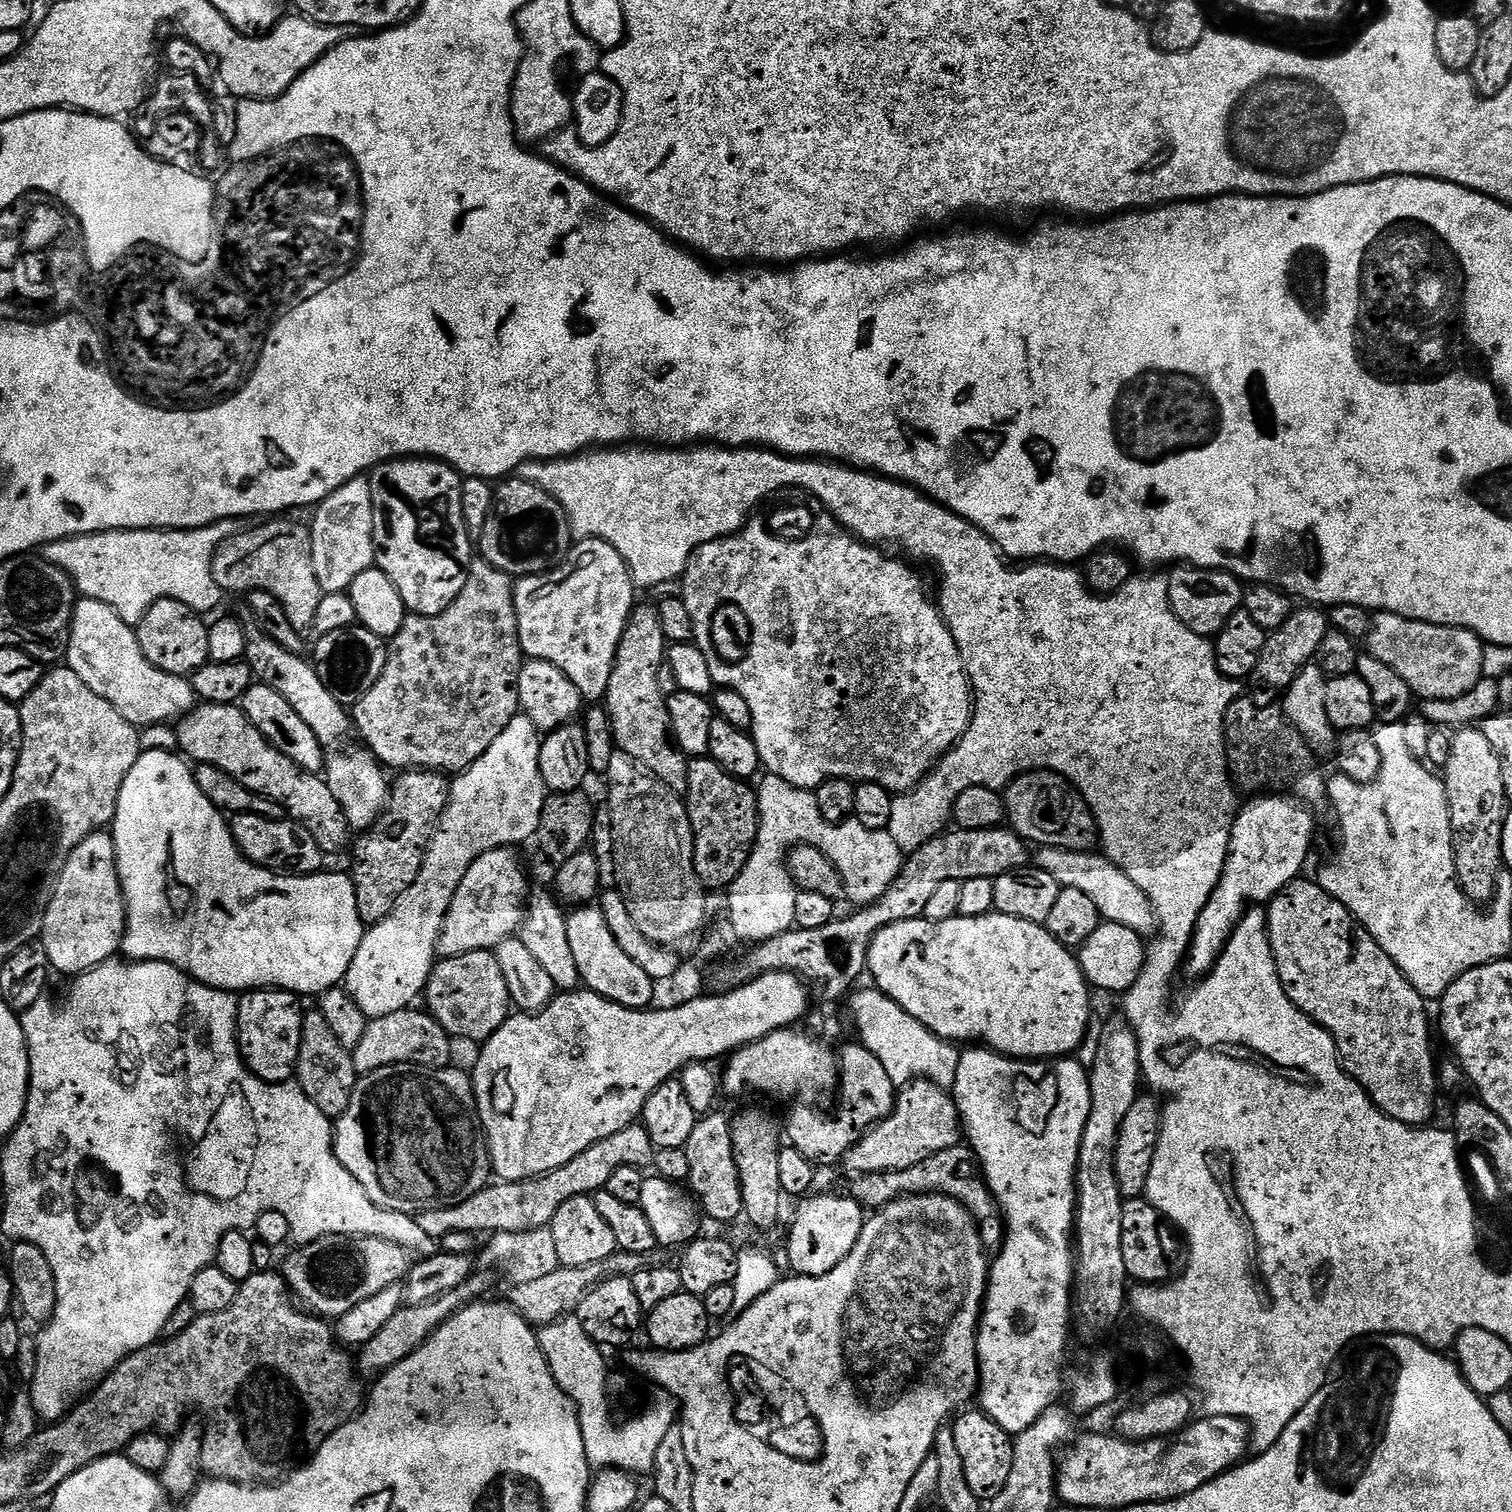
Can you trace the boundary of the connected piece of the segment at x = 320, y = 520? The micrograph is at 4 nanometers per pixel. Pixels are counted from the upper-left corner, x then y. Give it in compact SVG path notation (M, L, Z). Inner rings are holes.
M367 478L346 482L334 490L334 494L327 496L315 512L316 517L310 520L310 531L314 574L318 574L318 586L321 593L347 592L354 578L358 578L362 570L373 567L376 562L370 482Z

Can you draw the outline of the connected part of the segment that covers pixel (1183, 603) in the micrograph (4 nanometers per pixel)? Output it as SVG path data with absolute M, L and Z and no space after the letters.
M1176 566L1167 573L1168 597L1174 614L1194 634L1214 638L1230 622L1235 612L1241 611L1245 585L1236 576L1217 568Z

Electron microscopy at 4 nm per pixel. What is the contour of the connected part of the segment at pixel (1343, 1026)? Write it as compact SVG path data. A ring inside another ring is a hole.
M1297 878L1292 883L1287 884L1266 908L1268 913L1268 941L1270 942L1270 950L1274 954L1274 962L1278 966L1278 978L1282 982L1290 1002L1294 1002L1294 1006L1298 1006L1298 1010L1305 1012L1313 1022L1321 1024L1332 1035L1340 1063L1344 1065L1344 1071L1363 1086L1368 1097L1376 1103L1381 1112L1385 1112L1391 1120L1397 1120L1403 1124L1427 1125L1431 1121L1428 1119L1431 1118L1432 1111L1436 1108L1438 1064L1437 1061L1432 1061L1432 1040L1428 1037L1428 1012L1424 1009L1426 1001L1423 996L1418 994L1418 990L1414 990L1411 982L1404 977L1404 969L1400 967L1399 963L1392 960L1390 954L1386 954L1386 950L1382 950L1382 946L1378 946L1375 938L1352 917L1350 910L1346 910L1346 906L1342 906L1342 902L1338 902L1338 898L1334 898L1326 890L1322 890L1322 886L1315 879L1304 879Z

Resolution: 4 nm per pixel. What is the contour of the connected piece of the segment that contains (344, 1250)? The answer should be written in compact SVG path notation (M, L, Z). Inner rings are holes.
M323 1236L309 1244L301 1244L295 1250L297 1252L290 1253L284 1260L284 1281L288 1283L289 1293L307 1311L321 1318L338 1318L346 1314L346 1310L354 1310L358 1302L374 1298L378 1290L386 1290L386 1286L391 1284L400 1284L407 1277L410 1267L408 1249L394 1242L386 1242L377 1236Z

